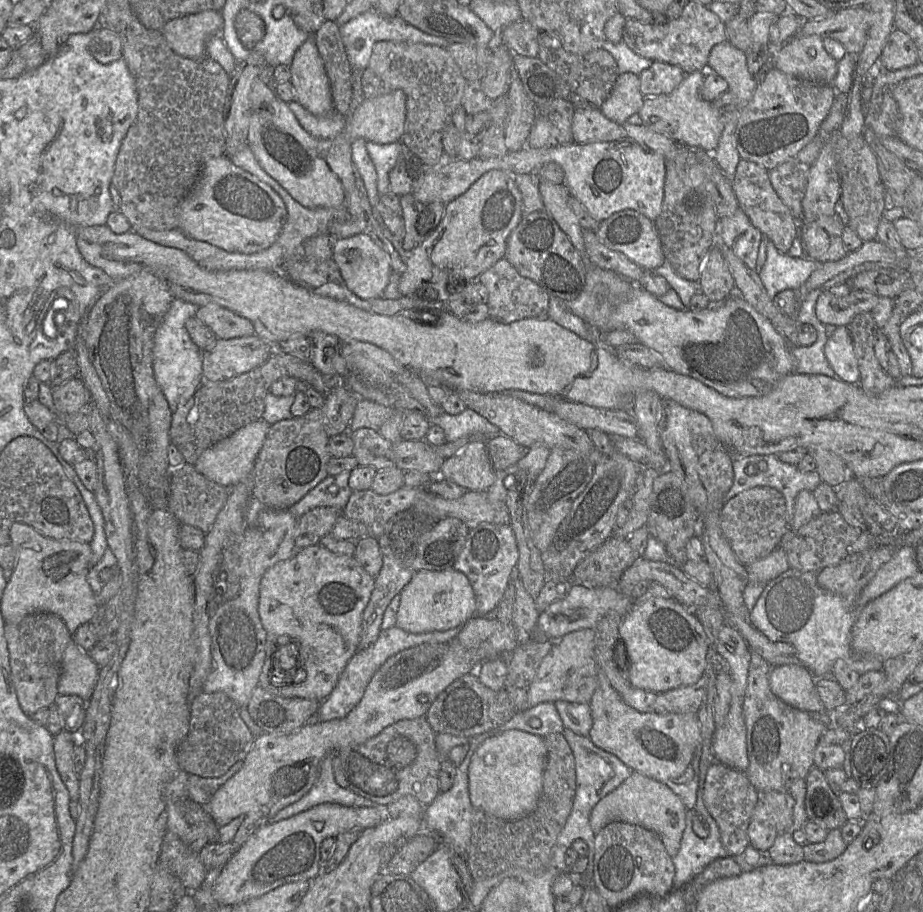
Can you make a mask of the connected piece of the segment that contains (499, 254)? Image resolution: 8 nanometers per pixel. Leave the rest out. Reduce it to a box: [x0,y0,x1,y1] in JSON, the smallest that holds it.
[399,170,522,305]

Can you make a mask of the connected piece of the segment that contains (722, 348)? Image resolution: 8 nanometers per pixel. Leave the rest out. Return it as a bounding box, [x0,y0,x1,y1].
[538,177,794,398]

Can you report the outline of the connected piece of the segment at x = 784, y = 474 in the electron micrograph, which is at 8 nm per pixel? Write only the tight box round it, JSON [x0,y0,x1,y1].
[724,454,822,526]

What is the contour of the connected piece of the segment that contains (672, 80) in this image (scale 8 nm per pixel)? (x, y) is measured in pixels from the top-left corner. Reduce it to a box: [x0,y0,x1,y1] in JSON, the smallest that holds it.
[639,61,685,97]

